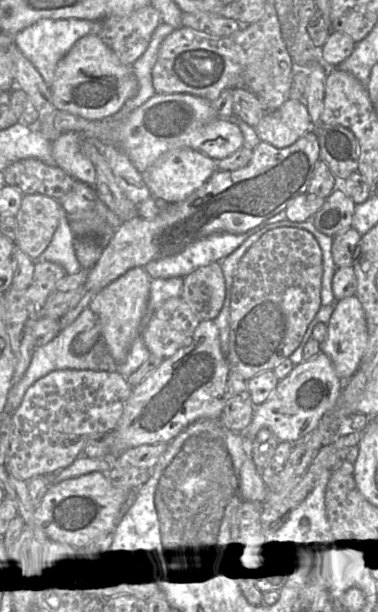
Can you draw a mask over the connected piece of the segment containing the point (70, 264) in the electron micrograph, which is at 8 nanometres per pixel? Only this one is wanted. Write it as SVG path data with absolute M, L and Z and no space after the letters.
M60 206L59 224L52 240L44 252L35 261L50 261L61 265L67 274L76 274L82 267L74 250L75 235L71 229L69 216Z

